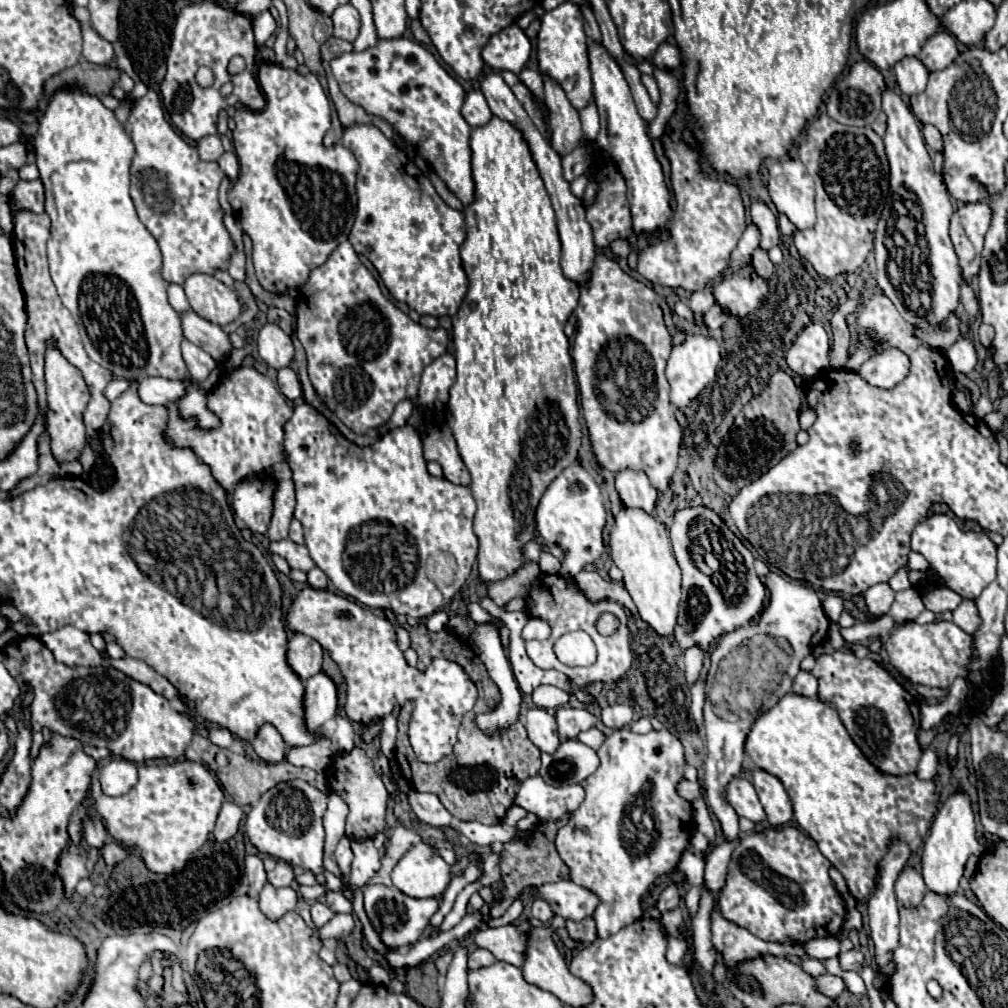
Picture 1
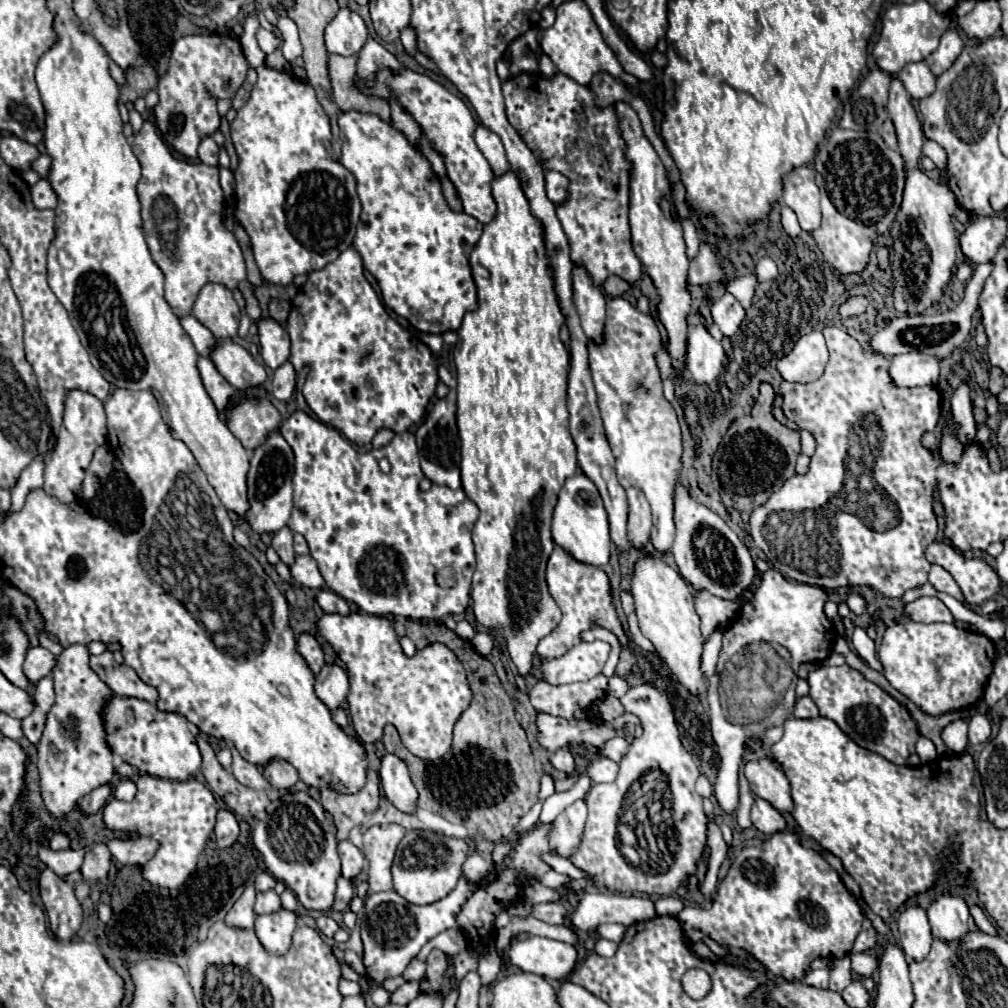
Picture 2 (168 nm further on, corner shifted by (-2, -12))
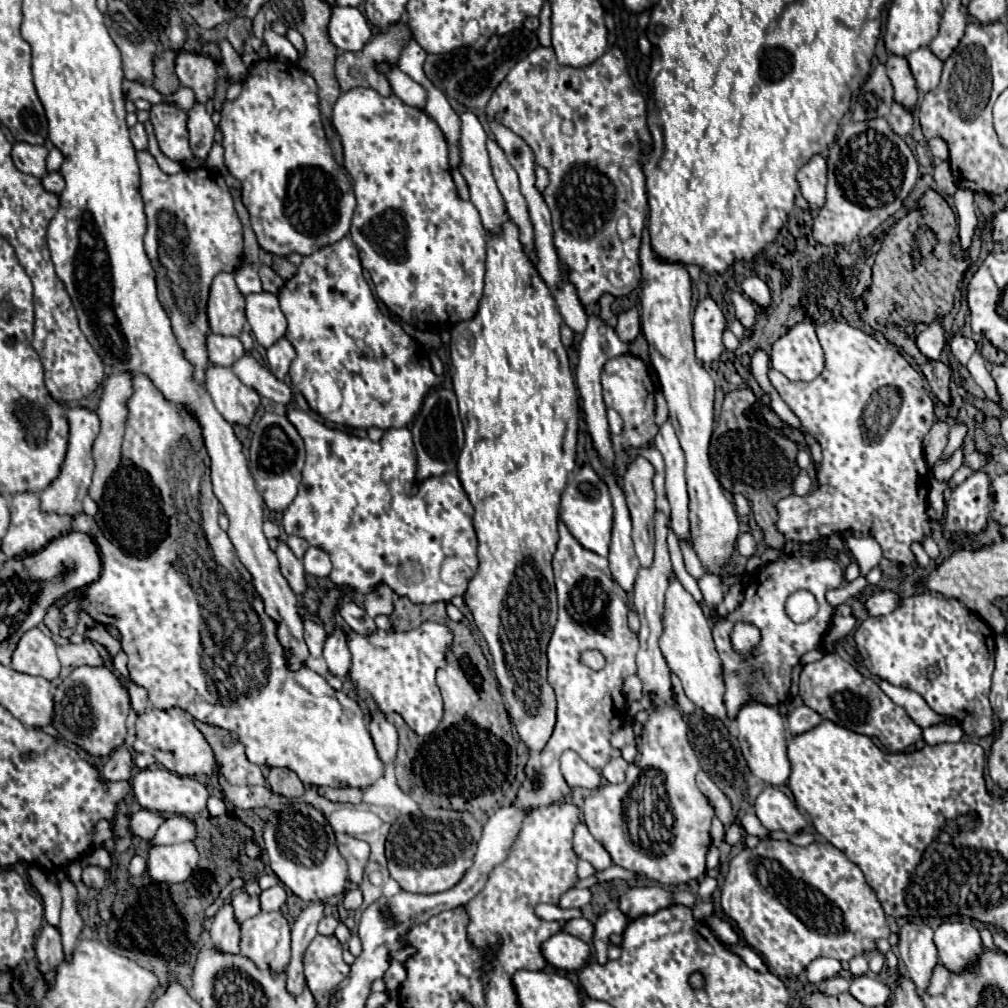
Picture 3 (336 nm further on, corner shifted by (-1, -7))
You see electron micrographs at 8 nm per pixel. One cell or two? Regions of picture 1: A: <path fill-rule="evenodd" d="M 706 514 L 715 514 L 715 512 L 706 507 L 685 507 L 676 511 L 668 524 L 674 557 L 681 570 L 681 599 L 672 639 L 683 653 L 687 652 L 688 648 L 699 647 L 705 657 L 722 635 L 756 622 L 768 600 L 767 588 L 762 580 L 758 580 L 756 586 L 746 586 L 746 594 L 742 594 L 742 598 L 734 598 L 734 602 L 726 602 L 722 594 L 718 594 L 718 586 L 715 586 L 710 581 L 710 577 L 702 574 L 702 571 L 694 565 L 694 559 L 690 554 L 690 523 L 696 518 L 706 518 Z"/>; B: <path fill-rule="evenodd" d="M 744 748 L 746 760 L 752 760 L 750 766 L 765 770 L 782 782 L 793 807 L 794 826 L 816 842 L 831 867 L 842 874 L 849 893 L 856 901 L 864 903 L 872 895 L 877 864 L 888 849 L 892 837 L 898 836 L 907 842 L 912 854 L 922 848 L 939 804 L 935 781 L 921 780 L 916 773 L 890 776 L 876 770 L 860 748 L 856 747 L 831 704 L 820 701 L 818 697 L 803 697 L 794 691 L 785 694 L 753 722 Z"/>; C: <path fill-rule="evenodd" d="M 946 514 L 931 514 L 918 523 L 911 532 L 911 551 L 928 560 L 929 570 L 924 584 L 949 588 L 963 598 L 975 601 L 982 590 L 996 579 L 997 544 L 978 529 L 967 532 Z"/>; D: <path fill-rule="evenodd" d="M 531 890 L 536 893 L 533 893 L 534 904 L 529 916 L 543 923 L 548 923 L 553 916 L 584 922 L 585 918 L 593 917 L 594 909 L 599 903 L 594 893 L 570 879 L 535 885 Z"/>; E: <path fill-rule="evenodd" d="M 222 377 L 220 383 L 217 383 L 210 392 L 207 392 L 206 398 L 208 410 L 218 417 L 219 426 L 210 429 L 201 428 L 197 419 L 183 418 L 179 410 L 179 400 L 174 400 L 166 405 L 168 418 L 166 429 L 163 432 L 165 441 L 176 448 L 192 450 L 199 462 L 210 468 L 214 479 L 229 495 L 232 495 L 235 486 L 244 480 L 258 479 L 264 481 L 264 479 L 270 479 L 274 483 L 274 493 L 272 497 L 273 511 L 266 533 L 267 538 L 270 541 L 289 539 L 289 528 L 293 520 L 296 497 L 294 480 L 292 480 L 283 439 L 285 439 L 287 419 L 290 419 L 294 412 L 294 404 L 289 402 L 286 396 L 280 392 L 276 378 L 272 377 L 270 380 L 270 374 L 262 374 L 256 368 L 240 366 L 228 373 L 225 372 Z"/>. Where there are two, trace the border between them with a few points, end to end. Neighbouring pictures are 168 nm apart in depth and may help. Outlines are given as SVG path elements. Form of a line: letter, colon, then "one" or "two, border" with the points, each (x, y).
A: one
B: one
C: one
D: two, border (534, 896), (536, 895), (543, 899), (555, 915)
E: one

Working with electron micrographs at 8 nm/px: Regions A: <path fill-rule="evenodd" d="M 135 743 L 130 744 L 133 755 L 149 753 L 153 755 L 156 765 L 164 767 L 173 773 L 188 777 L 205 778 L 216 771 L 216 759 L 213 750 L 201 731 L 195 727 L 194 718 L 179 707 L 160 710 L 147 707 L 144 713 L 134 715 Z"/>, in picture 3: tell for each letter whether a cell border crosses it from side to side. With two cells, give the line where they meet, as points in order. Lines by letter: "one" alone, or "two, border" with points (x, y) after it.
A: one

